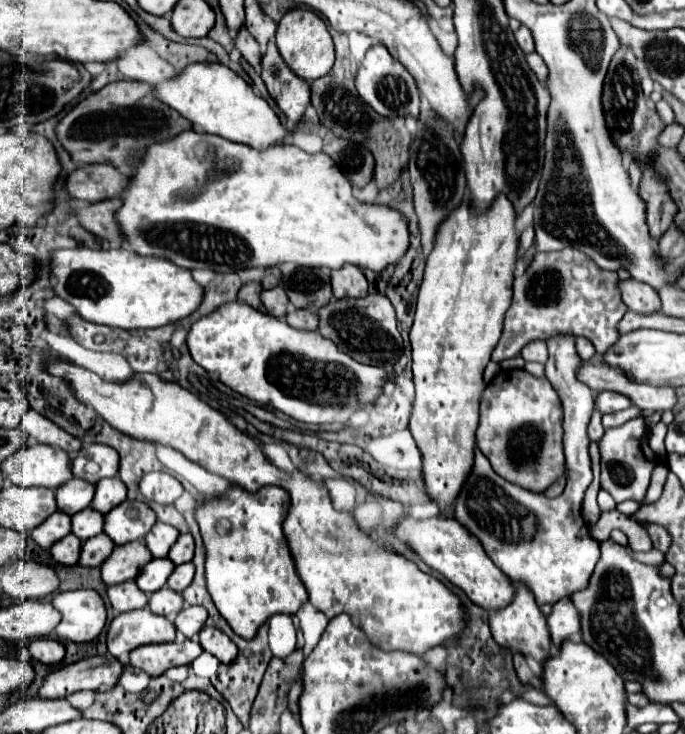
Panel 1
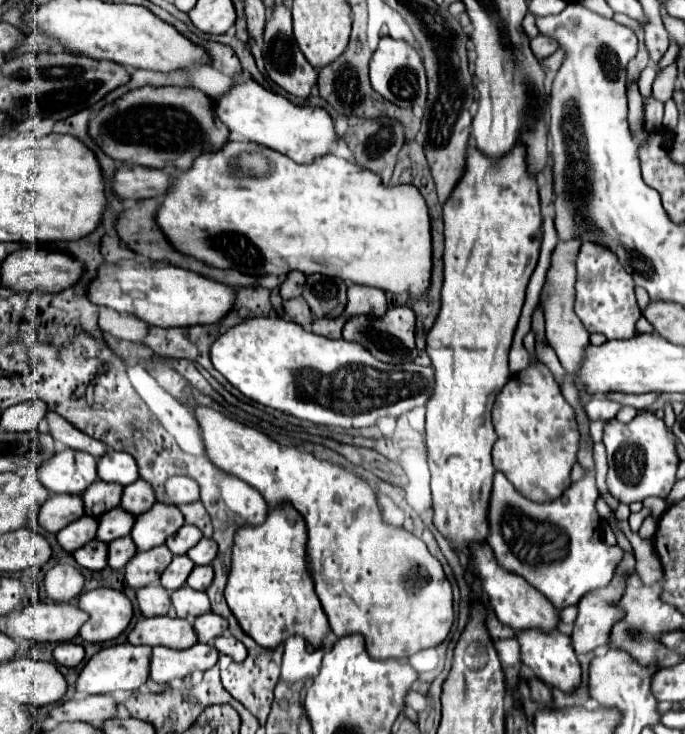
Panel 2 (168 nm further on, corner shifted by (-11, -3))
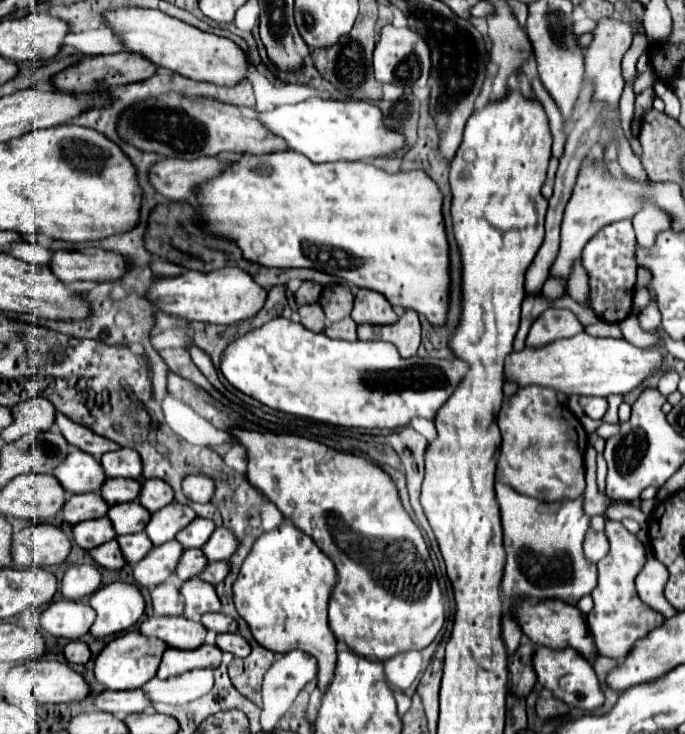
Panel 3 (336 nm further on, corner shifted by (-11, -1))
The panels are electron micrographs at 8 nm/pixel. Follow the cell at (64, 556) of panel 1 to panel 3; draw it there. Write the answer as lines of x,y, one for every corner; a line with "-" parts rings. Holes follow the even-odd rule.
109,540
93,550
89,550
89,556
103,568
109,568
109,570
119,570
125,566
125,560
119,552
119,544
117,540

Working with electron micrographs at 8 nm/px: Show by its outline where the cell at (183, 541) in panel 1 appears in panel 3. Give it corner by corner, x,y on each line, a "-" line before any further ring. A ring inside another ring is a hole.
215,528
215,532
211,534
211,538
207,540
207,544
203,544
203,554
209,562
213,560
229,560
231,552
235,552
237,548
237,540
231,534
231,530
227,528

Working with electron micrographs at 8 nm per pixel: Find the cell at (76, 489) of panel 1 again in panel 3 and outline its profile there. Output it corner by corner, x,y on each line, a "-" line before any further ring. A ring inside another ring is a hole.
105,480
101,486
103,500
113,506
121,502
133,502
139,496
139,480

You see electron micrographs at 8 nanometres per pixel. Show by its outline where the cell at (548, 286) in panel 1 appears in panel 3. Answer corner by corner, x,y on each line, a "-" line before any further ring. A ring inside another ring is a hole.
629,220
613,222
601,228
583,248
581,264
589,278
589,294
587,304
589,308
605,322
619,322
631,314
633,306
633,290
637,280
637,264
633,258
635,246
635,232

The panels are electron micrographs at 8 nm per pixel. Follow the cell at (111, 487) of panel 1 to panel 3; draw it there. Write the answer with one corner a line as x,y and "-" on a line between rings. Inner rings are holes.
143,480
137,500
149,512
157,512
159,508
173,502
173,490
163,480

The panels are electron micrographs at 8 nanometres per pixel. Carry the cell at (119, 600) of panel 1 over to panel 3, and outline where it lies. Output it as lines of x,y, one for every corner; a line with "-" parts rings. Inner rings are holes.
176,575
170,577
172,582
163,582
151,590
153,612
157,616
179,616
183,614
183,600
179,596
179,588
183,581

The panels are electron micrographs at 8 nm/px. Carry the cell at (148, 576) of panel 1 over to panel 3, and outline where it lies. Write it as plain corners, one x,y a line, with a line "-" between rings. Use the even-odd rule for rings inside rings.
185,550
177,562
175,574
179,580
189,580
197,576
205,568
205,564
207,564
207,558
203,556
201,550

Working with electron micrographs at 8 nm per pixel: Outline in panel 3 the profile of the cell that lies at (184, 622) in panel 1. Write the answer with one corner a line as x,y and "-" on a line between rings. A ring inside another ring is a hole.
221,612
217,614
203,614
201,618
201,624
207,628
207,630
213,630
217,634
221,632
237,632
237,622

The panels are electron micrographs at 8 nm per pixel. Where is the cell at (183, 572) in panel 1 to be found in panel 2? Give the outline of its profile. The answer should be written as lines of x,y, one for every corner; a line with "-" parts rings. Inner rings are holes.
195,566
187,578
187,584
195,590
207,590
213,582
213,566

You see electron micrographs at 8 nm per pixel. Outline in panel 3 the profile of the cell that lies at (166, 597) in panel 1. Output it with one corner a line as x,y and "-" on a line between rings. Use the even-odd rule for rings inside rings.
191,578
181,586
181,596
185,600
183,616
189,620
199,620
207,612
219,612
221,602
215,594
215,588
199,578

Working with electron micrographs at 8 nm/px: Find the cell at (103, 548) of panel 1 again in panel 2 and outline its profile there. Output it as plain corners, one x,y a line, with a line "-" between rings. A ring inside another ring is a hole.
129,536
117,538
115,542
109,544
109,566
119,570
125,568
125,564
137,554
137,546
131,542

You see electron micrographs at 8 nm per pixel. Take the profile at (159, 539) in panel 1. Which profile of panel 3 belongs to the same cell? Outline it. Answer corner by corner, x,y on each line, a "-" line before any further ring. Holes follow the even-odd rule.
195,518
187,528
183,528
177,536
175,536
175,540
187,550
187,548
201,548
207,540
209,540
209,536
211,536
211,532
215,530
215,524
211,522
211,520
205,520
205,518

